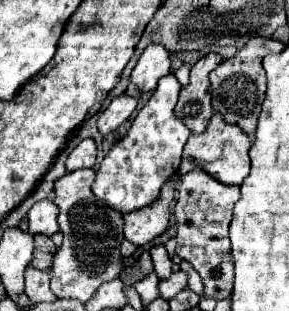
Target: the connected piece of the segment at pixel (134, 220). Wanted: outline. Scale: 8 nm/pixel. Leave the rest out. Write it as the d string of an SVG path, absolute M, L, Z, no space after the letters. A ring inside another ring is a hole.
M171 180L161 190L161 200L145 206L141 210L129 212L123 216L125 220L125 238L133 242L135 246L145 246L159 234L167 230L169 222L169 204L173 200L173 188Z

